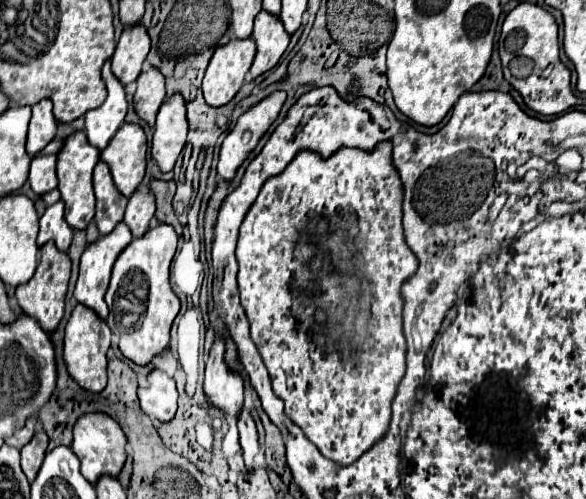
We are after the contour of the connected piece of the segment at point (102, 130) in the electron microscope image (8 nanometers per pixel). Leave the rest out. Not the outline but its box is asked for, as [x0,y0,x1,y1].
[85,61,127,151]

